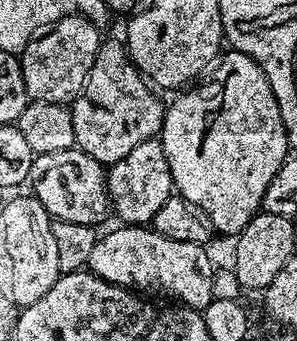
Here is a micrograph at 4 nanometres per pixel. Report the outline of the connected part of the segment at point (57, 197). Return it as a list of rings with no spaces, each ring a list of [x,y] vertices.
[[[73,148],[66,152],[46,152],[35,155],[32,159],[27,185],[32,186],[31,197],[40,201],[42,208],[46,208],[46,212],[52,219],[86,224],[96,228],[100,226],[99,222],[104,217],[109,217],[108,176],[105,167],[98,160],[94,160],[94,156],[86,156],[86,152],[81,150]]]

